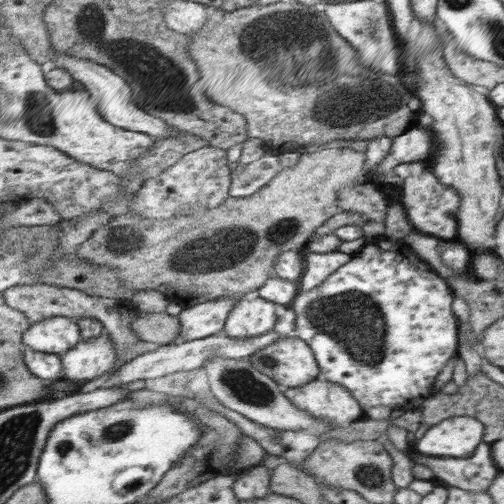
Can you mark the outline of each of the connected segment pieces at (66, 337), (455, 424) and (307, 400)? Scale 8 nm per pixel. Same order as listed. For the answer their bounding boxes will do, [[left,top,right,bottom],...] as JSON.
[[24,316,82,355],[412,416,483,458],[285,373,361,428]]

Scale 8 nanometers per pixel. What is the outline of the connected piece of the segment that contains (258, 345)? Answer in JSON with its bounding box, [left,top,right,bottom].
[114,330,283,388]

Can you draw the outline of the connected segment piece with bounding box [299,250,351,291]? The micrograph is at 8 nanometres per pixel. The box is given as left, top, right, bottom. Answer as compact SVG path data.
M340 250L337 252L317 253L305 251L306 270L299 289L311 291L321 287L339 268L345 267L351 256Z

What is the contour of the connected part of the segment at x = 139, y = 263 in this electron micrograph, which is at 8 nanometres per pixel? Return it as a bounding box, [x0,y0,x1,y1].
[77,145,365,309]

